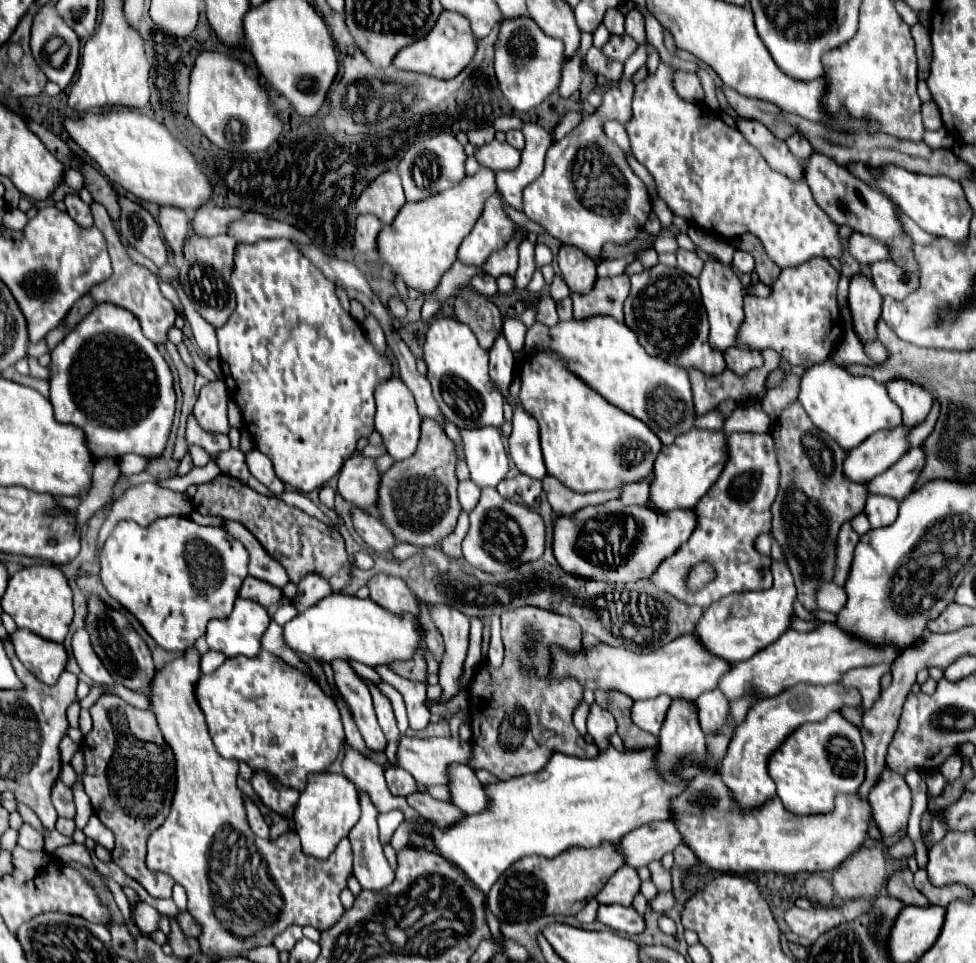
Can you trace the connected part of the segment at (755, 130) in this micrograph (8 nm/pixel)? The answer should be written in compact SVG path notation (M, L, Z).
M736 119L738 131L748 139L750 145L754 145L766 161L780 173L784 173L790 179L804 179L804 171L800 161L788 151L788 145L780 139L776 139L760 121L754 119Z

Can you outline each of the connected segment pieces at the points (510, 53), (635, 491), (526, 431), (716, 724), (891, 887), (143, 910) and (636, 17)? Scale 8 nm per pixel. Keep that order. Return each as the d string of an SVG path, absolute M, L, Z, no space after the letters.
M530 17L504 19L496 41L494 69L500 91L516 111L526 113L538 107L554 89L558 89L562 65L564 65L564 43L560 43L560 39L544 35Z
M630 483L624 487L620 499L626 503L626 505L648 505L648 499L650 499L650 485L646 483Z
M520 405L514 409L514 429L508 439L512 461L516 463L518 471L532 477L532 479L544 479L546 467L540 451L540 435L538 435L538 423L528 415Z
M712 689L706 691L704 695L700 695L696 699L698 711L700 711L700 725L704 733L716 733L722 729L722 725L726 723L726 715L730 709L728 699L724 699L724 695L720 695L720 689Z
M902 869L890 875L888 879L888 895L900 899L906 905L918 905L918 907L928 907L928 899L914 887L912 883L912 871Z
M138 903L134 919L136 919L136 925L138 925L142 931L146 931L146 933L158 931L158 929L160 929L160 917L162 917L162 915L160 915L154 907L150 907L150 905L146 905L146 903Z
M632 9L630 13L626 13L624 33L630 35L634 41L644 43L644 39L646 39L646 31L644 31L644 17L642 17L642 13L638 13L636 9Z

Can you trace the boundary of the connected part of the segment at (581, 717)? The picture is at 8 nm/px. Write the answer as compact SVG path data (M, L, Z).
M582 700L574 711L573 723L580 735L587 734L586 719L589 713L590 706Z

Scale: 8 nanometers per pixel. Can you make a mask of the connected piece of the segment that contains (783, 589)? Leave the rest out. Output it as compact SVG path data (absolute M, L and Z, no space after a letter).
M772 563L772 573L774 573L774 585L770 589L756 591L756 593L734 593L712 603L704 611L696 627L696 633L700 641L714 655L730 663L746 661L758 651L762 651L764 647L768 647L770 643L774 643L784 631L790 629L794 617L796 587L786 563Z

